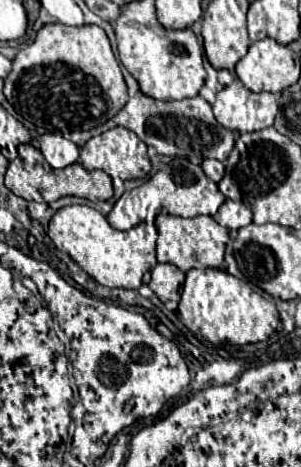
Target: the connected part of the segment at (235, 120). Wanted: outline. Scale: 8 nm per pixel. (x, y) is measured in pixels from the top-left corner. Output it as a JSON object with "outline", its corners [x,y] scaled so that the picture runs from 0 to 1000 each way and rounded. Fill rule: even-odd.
{"outline":[[[777,169],[757,186],[718,199],[704,233],[718,259],[764,281],[864,281],[910,263],[924,216],[910,199],[824,195],[797,169]]]}

